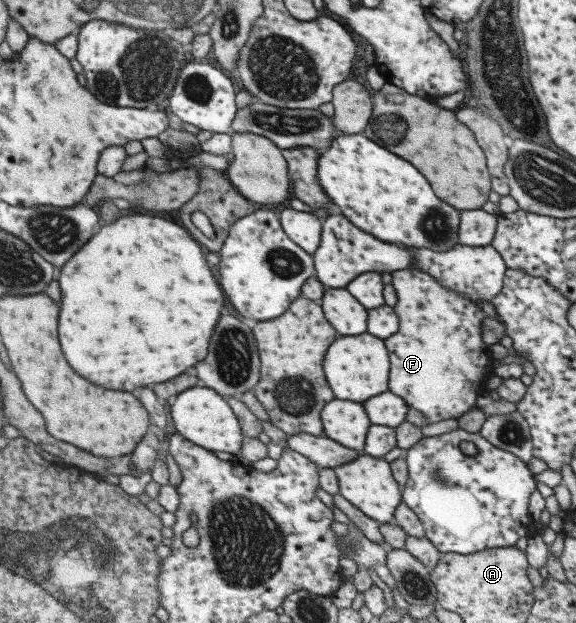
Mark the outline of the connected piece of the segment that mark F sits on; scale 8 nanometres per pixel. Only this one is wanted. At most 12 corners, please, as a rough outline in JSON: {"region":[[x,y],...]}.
{"region":[[396,270],[388,391],[427,424],[475,406],[486,314]]}

